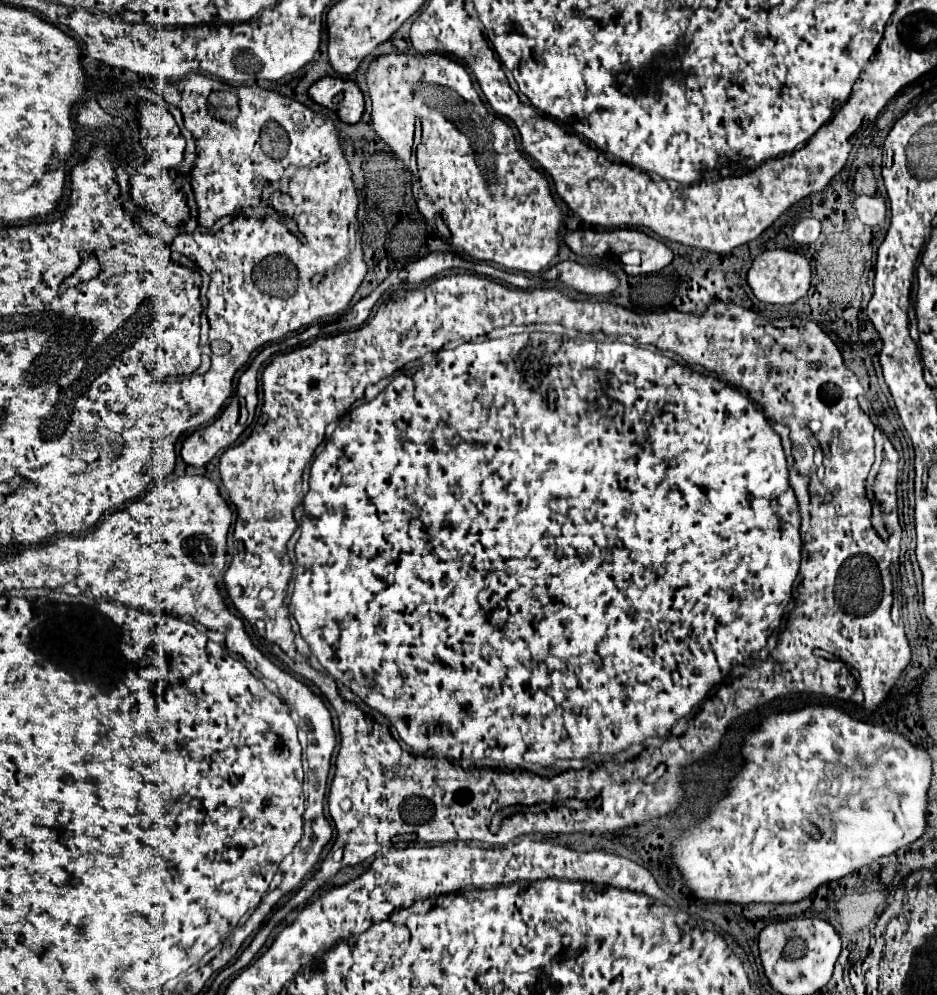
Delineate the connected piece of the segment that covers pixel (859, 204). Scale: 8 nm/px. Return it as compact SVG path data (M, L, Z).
M856 196L852 202L858 218L868 226L878 226L886 218L886 204L882 198L874 196Z

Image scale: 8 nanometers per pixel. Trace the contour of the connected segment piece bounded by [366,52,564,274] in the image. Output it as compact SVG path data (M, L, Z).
M392 52L376 56L366 72L368 94L372 98L372 128L376 136L390 148L394 158L404 160L404 148L412 148L414 124L422 124L422 142L416 152L418 184L424 192L424 202L418 202L422 216L434 224L434 234L454 248L460 248L476 260L496 262L506 270L538 274L550 268L550 262L560 248L560 228L564 212L552 198L550 184L526 156L520 152L510 124L488 110L480 100L470 72L450 60L446 54L404 54Z

